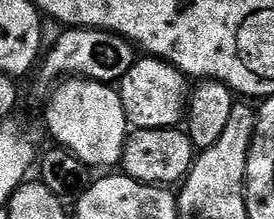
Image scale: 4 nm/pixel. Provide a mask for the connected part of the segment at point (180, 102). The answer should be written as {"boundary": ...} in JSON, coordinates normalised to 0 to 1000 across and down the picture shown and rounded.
{"boundary":[[[518,256],[431,384],[431,425],[464,562],[504,589],[646,580],[675,534],[690,470],[693,384],[650,311],[577,260]]]}

